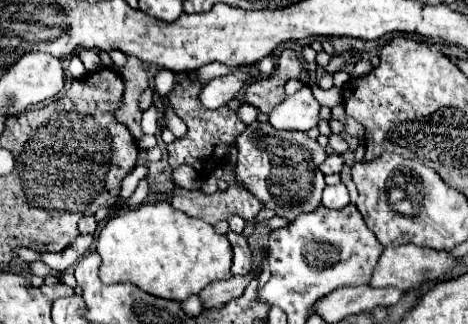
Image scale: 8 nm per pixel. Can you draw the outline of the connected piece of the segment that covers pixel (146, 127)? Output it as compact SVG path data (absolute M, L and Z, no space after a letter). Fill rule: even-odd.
M153 104L148 110L146 110L143 113L142 116L141 125L144 134L154 135L156 133L158 128L157 119L158 119L158 110Z

